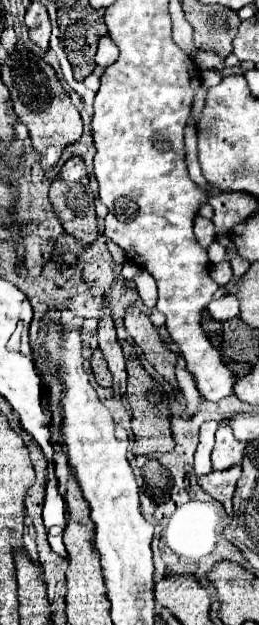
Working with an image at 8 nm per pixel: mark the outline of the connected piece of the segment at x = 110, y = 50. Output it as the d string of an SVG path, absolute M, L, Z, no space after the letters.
M109 35L101 37L99 39L99 49L97 49L97 55L95 55L95 63L99 67L107 67L107 65L115 63L117 55L119 55L119 51L117 51L117 45L111 41L111 37Z

